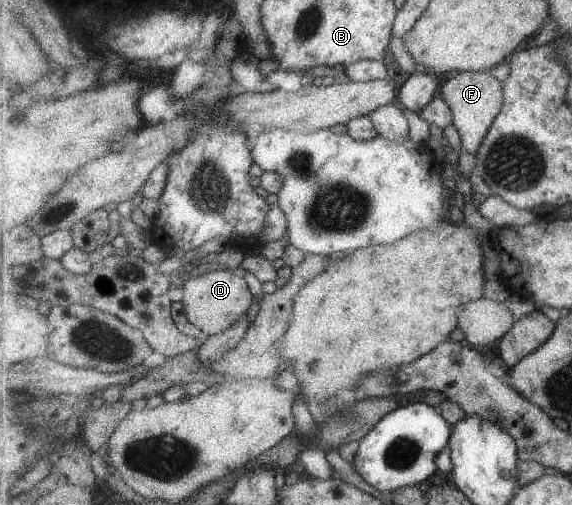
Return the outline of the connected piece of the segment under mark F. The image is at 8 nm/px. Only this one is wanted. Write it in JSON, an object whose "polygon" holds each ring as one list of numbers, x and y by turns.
{"polygon":[[466,70,446,81,440,87,439,94,452,109,454,126,459,133,461,145,475,158,496,117,503,110,505,98,503,83,492,70]]}

